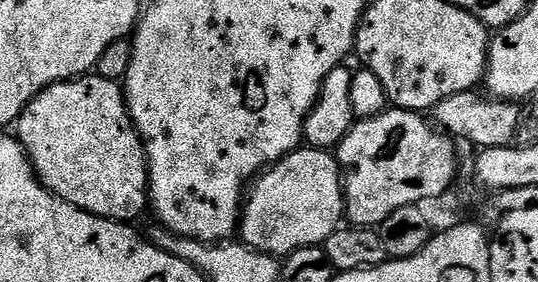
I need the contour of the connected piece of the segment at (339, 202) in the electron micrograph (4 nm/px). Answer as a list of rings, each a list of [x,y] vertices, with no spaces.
[[[303,145],[253,180],[244,199],[240,239],[247,247],[257,251],[285,257],[305,247],[323,246],[328,237],[332,237],[332,233],[343,226],[345,213],[346,192],[337,158],[329,151],[318,151],[312,146]]]

